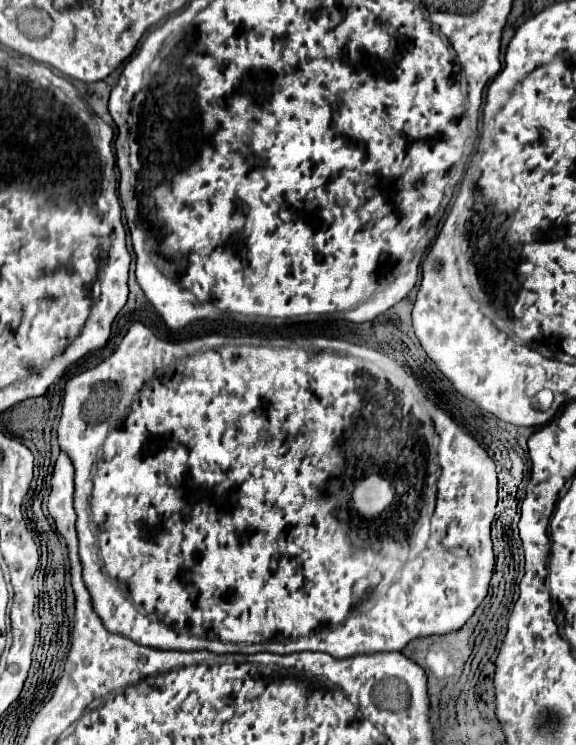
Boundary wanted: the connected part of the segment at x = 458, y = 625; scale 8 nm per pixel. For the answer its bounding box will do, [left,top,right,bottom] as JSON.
[57,322,497,658]

